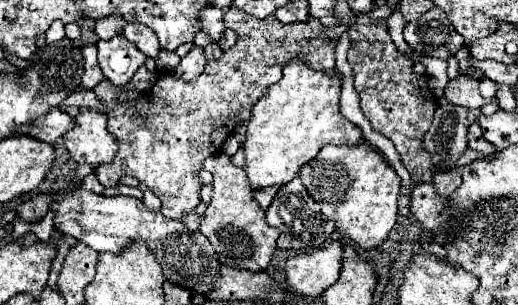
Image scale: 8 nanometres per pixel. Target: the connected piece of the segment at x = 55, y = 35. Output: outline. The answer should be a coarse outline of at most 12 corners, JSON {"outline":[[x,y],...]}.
{"outline":[[56,20],[46,31],[46,43],[65,37],[65,24]]}

